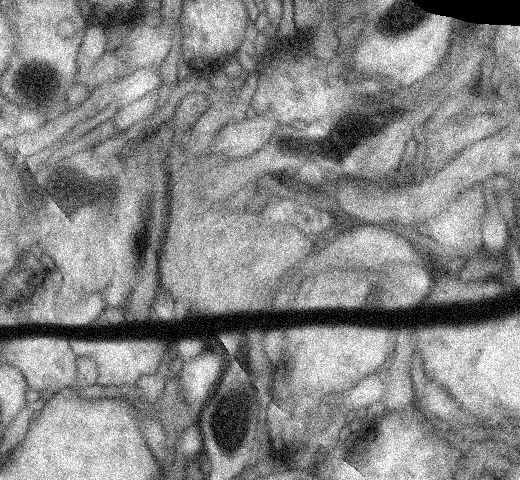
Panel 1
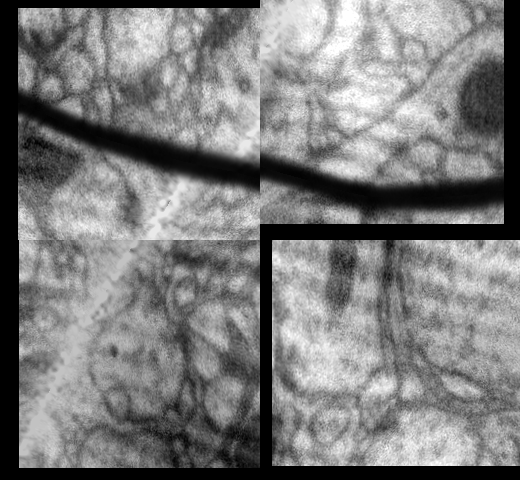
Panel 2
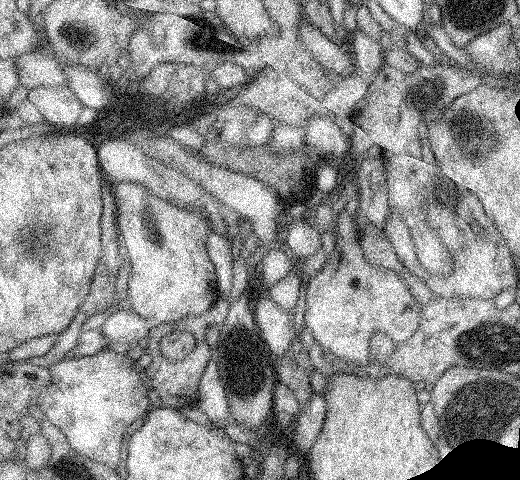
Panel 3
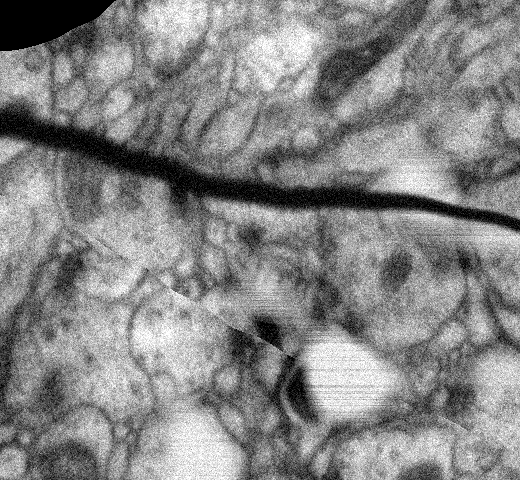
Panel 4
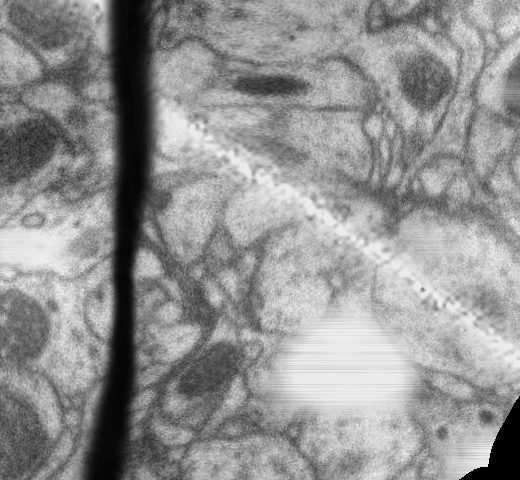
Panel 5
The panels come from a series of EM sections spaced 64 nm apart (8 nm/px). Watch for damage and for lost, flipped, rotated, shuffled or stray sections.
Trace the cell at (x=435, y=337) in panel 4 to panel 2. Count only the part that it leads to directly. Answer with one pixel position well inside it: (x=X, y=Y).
(x=382, y=385)

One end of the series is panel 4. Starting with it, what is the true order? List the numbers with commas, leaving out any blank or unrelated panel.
4, 1, 2, 3, 5

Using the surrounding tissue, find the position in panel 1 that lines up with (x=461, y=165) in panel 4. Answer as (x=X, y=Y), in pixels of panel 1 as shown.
(x=437, y=255)

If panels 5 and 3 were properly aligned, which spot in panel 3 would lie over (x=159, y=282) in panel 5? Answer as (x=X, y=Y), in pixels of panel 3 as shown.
(x=294, y=257)

